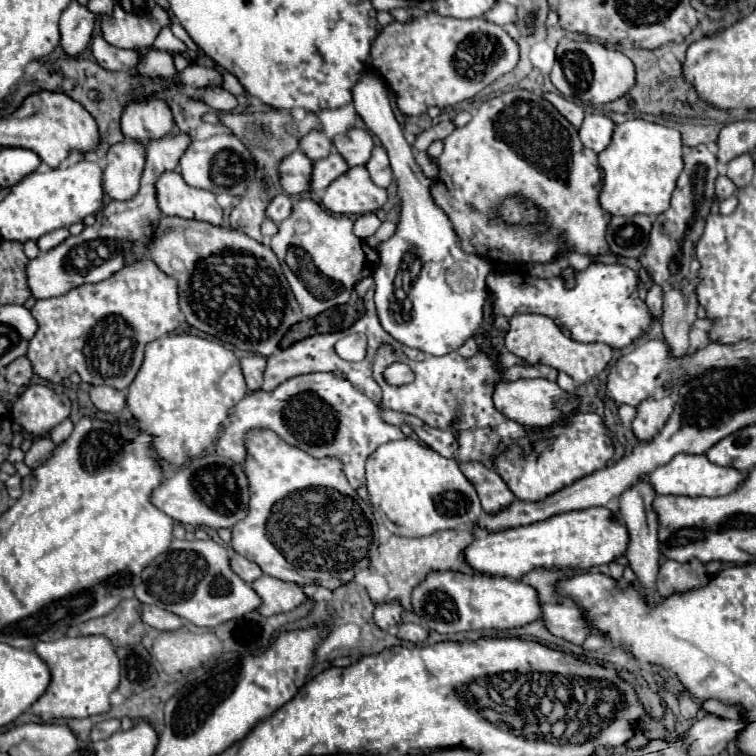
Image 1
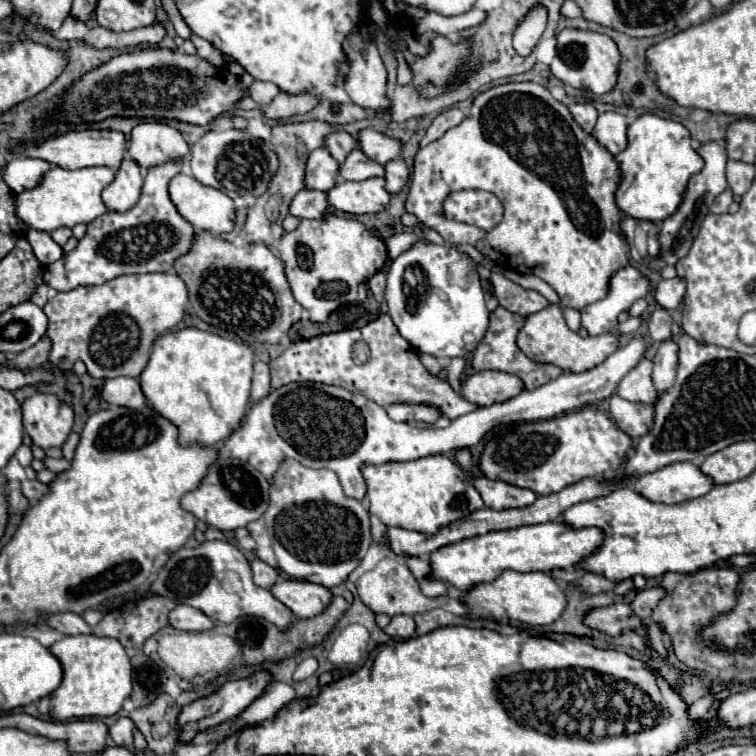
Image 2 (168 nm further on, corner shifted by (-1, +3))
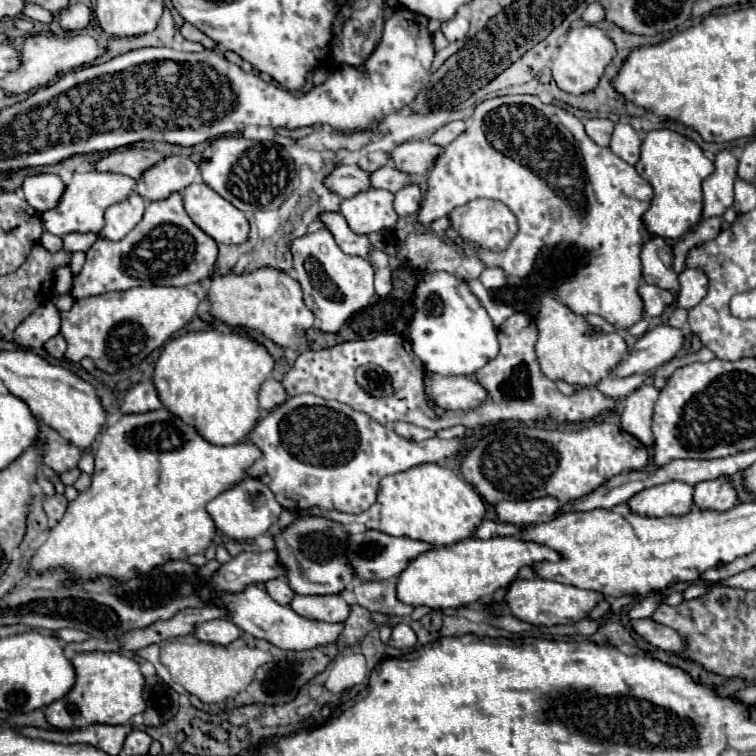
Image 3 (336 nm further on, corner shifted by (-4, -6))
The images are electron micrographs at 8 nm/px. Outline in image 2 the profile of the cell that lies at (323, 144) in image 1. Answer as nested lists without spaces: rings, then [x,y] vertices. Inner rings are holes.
[[[331,133],[331,137],[327,137],[327,151],[339,161],[339,163],[343,163],[345,159],[347,159],[347,155],[353,151],[353,149],[357,149],[359,147],[359,143],[357,143],[357,139],[353,137],[353,135],[349,135],[349,133]]]

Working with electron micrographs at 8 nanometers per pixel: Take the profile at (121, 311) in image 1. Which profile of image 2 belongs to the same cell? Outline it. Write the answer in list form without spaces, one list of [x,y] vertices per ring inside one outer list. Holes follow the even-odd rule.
[[[145,273],[145,275],[123,275],[97,287],[75,287],[65,293],[55,293],[43,311],[49,317],[47,337],[53,341],[49,361],[61,371],[69,371],[77,359],[87,365],[87,373],[97,379],[113,379],[119,375],[137,379],[145,369],[153,341],[173,329],[185,315],[189,303],[189,291],[177,273]]]

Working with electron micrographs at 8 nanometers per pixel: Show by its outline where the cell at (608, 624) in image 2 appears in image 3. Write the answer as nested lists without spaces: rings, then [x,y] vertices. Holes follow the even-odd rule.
[[[650,618],[630,620],[630,626],[638,636],[642,636],[646,642],[650,642],[656,648],[662,648],[666,652],[682,652],[684,648],[680,636],[672,628],[662,626]]]

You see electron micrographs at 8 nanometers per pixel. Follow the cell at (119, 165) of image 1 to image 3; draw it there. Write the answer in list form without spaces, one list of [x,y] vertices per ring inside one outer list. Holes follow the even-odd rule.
[[[138,192],[130,194],[130,198],[126,198],[126,202],[118,202],[114,206],[110,206],[104,214],[106,226],[102,228],[100,236],[110,238],[110,240],[124,238],[142,220],[144,208],[146,208],[146,202],[144,202],[144,198],[138,198]]]

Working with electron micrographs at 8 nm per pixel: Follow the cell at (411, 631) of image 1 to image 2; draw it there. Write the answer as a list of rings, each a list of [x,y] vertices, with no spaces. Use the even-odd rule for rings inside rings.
[[[395,615],[383,631],[393,639],[411,639],[415,635],[415,621],[409,615]]]

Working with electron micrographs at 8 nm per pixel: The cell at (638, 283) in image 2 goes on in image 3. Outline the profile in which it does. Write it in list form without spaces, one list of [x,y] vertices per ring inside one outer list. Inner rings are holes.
[[[646,282],[640,284],[638,294],[640,294],[642,302],[644,302],[644,316],[650,316],[650,318],[660,316],[664,312],[664,308],[674,302],[672,292],[662,290],[658,286],[652,286],[652,284],[646,284]]]

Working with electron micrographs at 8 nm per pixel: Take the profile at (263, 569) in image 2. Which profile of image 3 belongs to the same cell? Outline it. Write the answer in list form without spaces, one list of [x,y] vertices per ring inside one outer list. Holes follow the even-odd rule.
[[[274,578],[274,582],[266,582],[264,584],[264,590],[268,592],[268,596],[272,598],[272,600],[276,600],[278,604],[290,604],[290,600],[294,598],[294,592],[292,592],[292,588],[288,586],[288,582],[286,582],[286,578]]]

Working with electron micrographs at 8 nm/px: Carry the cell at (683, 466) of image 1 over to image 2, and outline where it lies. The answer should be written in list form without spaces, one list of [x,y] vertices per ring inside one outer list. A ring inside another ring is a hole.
[[[671,463],[659,471],[645,473],[631,483],[631,489],[653,503],[681,503],[709,493],[713,481],[693,463]]]

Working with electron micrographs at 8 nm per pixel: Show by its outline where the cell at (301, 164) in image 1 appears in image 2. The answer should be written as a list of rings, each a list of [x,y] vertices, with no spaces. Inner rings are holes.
[[[315,149],[311,157],[307,159],[307,189],[319,189],[329,191],[339,179],[339,161],[331,157],[327,149]]]

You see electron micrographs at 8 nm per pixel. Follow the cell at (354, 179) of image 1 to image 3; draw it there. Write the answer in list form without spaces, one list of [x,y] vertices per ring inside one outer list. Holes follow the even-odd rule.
[[[368,188],[348,200],[342,200],[340,214],[356,234],[388,230],[398,220],[398,214],[392,208],[392,198],[394,194],[388,190]]]

